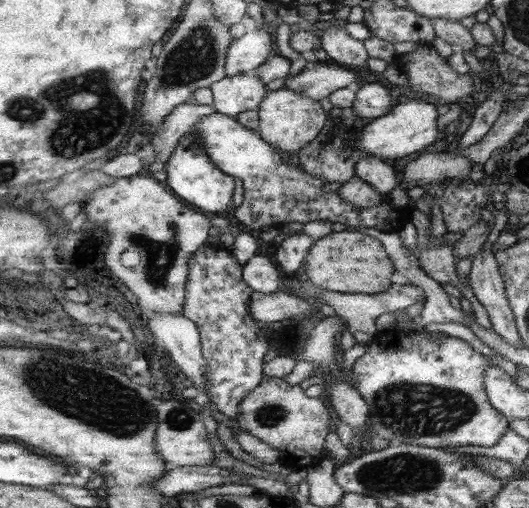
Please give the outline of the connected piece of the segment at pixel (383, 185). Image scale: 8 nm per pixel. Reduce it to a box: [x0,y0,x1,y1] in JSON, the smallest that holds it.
[356,155,401,202]

